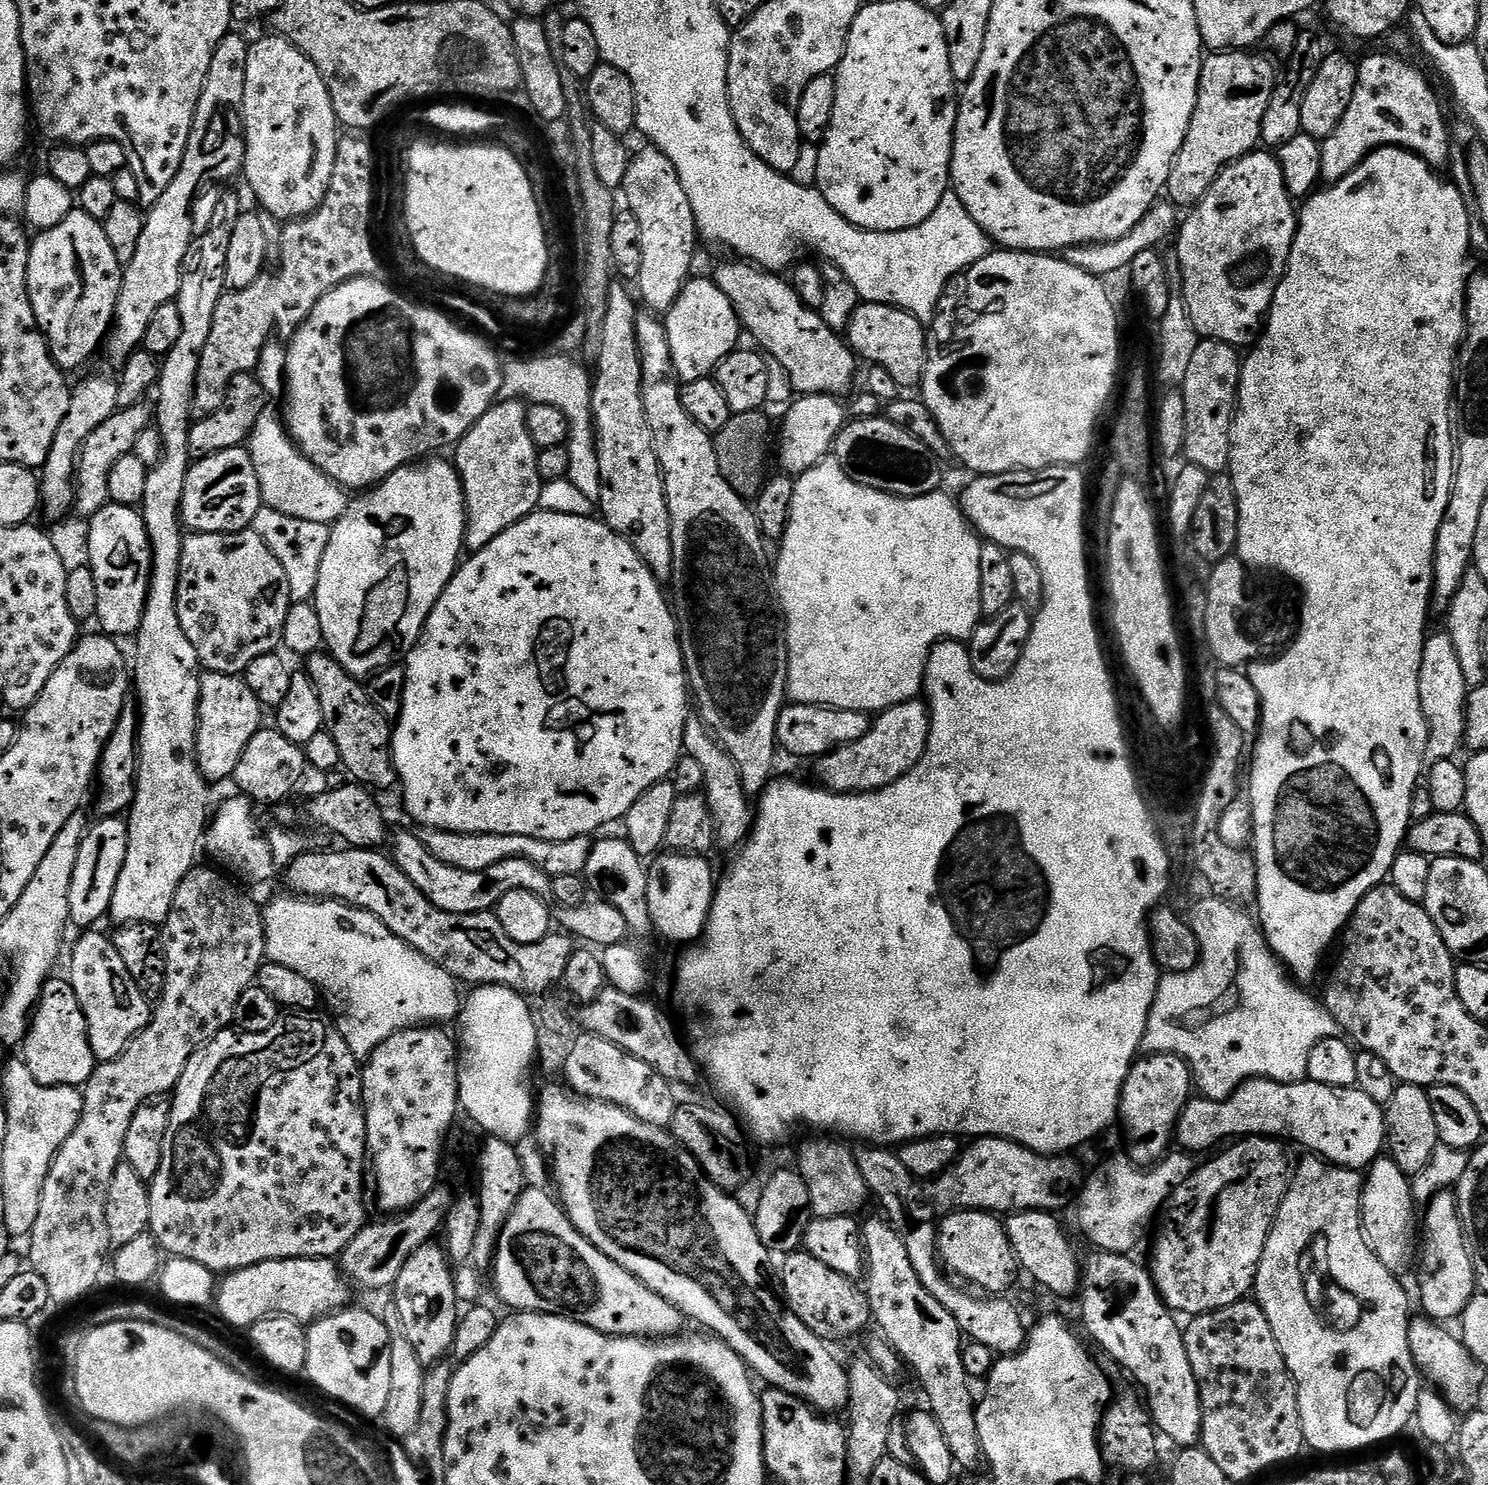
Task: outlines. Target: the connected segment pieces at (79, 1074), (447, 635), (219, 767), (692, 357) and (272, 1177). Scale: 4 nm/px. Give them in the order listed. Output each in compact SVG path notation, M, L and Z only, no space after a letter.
M49 978L40 991L40 1001L30 1017L28 1033L22 1041L22 1059L38 1082L46 1086L82 1086L90 1078L98 1063L92 1054L86 1014L74 994L71 979Z
M537 510L519 520L514 526L510 526L502 534L498 534L492 539L490 546L486 546L480 552L471 553L452 575L452 580L438 598L430 618L424 624L419 642L413 646L406 657L406 667L404 668L406 690L402 698L402 710L396 717L392 729L392 761L396 767L399 787L401 789L404 787L404 808L417 820L417 825L458 834L506 834L507 836L562 842L579 836L592 836L599 828L604 828L607 824L614 823L615 820L616 823L623 821L630 806L634 806L634 802L638 802L638 798L642 798L642 794L646 790L650 790L650 786L659 784L661 780L669 779L684 752L684 731L690 715L690 709L688 709L688 704L690 708L690 685L688 673L684 670L684 655L680 649L678 620L670 604L670 609L668 609L668 604L664 601L664 592L660 588L663 588L661 581L657 580L655 574L648 569L646 562L642 562L642 558L636 553L634 546L630 546L630 542L626 542L626 538L622 538L613 528L608 527L603 519L592 516L554 514Z
M205 671L200 678L200 718L196 722L196 764L209 785L235 777L236 767L254 734L260 731L262 706L239 675Z
M689 279L688 283L684 285L684 288L678 294L674 306L663 317L664 329L670 338L670 354L674 358L674 370L681 384L709 379L715 373L718 365L731 352L737 351L739 344L736 343L739 342L740 336L742 337L742 325L740 319L736 316L734 306L730 302L730 298L726 298L726 294L722 294L722 290L716 285L715 279L696 279Z
M298 1012L298 1013L295 1013L295 1014L282 1014L282 1015L280 1015L280 1017L279 1017L279 1018L278 1018L278 1019L276 1019L276 1021L275 1021L275 1022L274 1022L274 1026L270 1026L270 1030L266 1030L266 1031L265 1031L265 1032L241 1032L241 1031L239 1031L239 1030L225 1030L225 1031L222 1031L222 1032L219 1032L219 1033L218 1033L218 1034L217 1034L217 1035L216 1035L216 1037L215 1037L215 1038L213 1038L213 1040L211 1040L211 1042L210 1042L210 1043L209 1043L209 1044L206 1044L206 1045L204 1045L204 1047L203 1047L203 1048L200 1048L200 1049L199 1049L199 1050L197 1050L197 1052L195 1052L195 1054L193 1054L193 1056L192 1056L192 1057L191 1057L191 1058L190 1058L190 1062L189 1062L189 1063L188 1063L188 1065L187 1065L187 1066L186 1066L186 1070L182 1070L182 1078L181 1078L181 1079L180 1079L180 1080L179 1080L179 1082L178 1082L178 1083L176 1083L176 1087L175 1087L175 1089L174 1089L174 1095L173 1095L173 1096L172 1096L172 1097L171 1097L171 1101L172 1101L172 1109L171 1109L171 1110L170 1110L170 1126L169 1126L169 1127L168 1127L168 1129L167 1129L167 1130L166 1130L166 1138L165 1138L165 1139L164 1139L164 1145L163 1145L163 1146L162 1146L162 1166L158 1166L158 1174L157 1174L157 1175L156 1175L156 1177L154 1177L154 1178L153 1178L153 1180L152 1180L152 1181L151 1181L151 1182L150 1182L150 1187L149 1187L149 1190L148 1190L148 1193L149 1193L149 1194L150 1194L150 1222L149 1222L149 1223L148 1223L148 1226L149 1226L149 1229L150 1229L150 1232L151 1232L151 1235L152 1235L152 1236L153 1236L153 1237L154 1237L154 1239L155 1239L155 1241L156 1241L156 1243L157 1243L157 1245L159 1245L159 1247L160 1247L160 1248L161 1248L161 1249L163 1249L163 1251L164 1251L164 1252L165 1252L165 1250L166 1250L166 1251L168 1251L168 1253L167 1253L167 1255L168 1255L168 1256L169 1256L169 1257L172 1257L172 1258L175 1258L175 1259L178 1259L178 1260L193 1260L193 1261L194 1261L194 1262L198 1262L198 1263L199 1263L199 1264L201 1264L201 1265L202 1265L202 1266L206 1266L206 1267L207 1267L207 1268L209 1268L209 1270L211 1270L211 1272L213 1272L213 1274L227 1274L227 1273L229 1273L229 1272L237 1272L237 1271L238 1271L238 1269L240 1269L240 1268L245 1268L245 1267L246 1267L246 1266L254 1266L254 1265L255 1265L255 1264L257 1264L257 1263L258 1263L258 1262L270 1262L270 1261L271 1261L271 1260L322 1260L322 1259L325 1259L325 1258L336 1258L336 1257L339 1257L339 1255L340 1255L340 1253L341 1253L341 1252L343 1252L343 1251L344 1251L344 1247L345 1247L345 1246L347 1246L347 1244L348 1244L348 1243L349 1243L349 1242L351 1242L351 1241L352 1241L352 1239L353 1239L353 1238L354 1238L354 1237L356 1237L356 1235L358 1235L358 1234L359 1234L359 1233L360 1233L360 1230L361 1230L361 1228L363 1228L363 1227L364 1227L364 1225L365 1225L365 1223L366 1223L366 1217L364 1217L364 1164L365 1164L365 1168L366 1168L366 1161L367 1161L367 1160L368 1160L368 1159L369 1159L369 1155L368 1155L368 1135L367 1135L367 1134L366 1134L366 1118L365 1118L365 1117L364 1117L364 1099L363 1099L363 1098L362 1098L362 1078L361 1078L361 1077L360 1077L360 1074L361 1074L361 1071L362 1071L362 1064L361 1064L361 1061L360 1061L360 1060L359 1060L359 1059L358 1059L358 1058L357 1058L357 1057L356 1057L356 1055L355 1055L355 1054L353 1054L353 1053L352 1053L352 1051L351 1051L351 1050L350 1050L350 1046L346 1046L346 1042L345 1042L345 1041L344 1041L344 1039L343 1039L343 1038L342 1038L342 1034L341 1034L341 1033L340 1033L340 1032L339 1032L339 1031L338 1031L338 1030L337 1030L337 1029L336 1029L336 1025L335 1025L335 1023L333 1023L333 1021L332 1021L332 1020L331 1020L331 1019L329 1019L329 1020L323 1020L323 1018L322 1018L322 1017L320 1017L320 1016L316 1016L316 1015L317 1015L317 1014L309 1014L309 1013L306 1013L306 1012Z

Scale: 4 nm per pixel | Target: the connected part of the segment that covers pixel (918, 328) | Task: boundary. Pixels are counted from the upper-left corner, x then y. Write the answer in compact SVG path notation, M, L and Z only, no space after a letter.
M861 303L852 315L846 329L849 348L856 353L861 361L869 360L869 365L887 370L900 384L901 389L908 390L921 383L924 378L924 367L928 361L928 346L925 325L914 318L910 312L895 308L889 304Z

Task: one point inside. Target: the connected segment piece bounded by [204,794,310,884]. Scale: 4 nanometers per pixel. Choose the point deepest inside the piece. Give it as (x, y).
(236, 838)

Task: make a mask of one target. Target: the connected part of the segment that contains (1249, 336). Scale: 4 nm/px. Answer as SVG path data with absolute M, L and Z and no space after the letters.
M1257 150L1250 153L1249 156L1244 156L1240 160L1234 161L1234 163L1224 168L1222 174L1214 182L1214 186L1210 186L1210 190L1201 198L1195 209L1189 211L1187 215L1185 215L1188 216L1185 220L1183 217L1182 223L1178 228L1178 235L1175 237L1175 240L1177 239L1176 244L1180 247L1178 263L1180 266L1180 273L1182 274L1182 282L1184 283L1186 310L1190 314L1190 322L1194 322L1194 330L1200 337L1205 340L1226 342L1237 350L1244 350L1249 346L1255 345L1267 321L1268 312L1272 309L1272 299L1278 290L1280 279L1288 269L1288 259L1292 253L1292 243L1296 237L1296 230L1298 227L1298 208L1297 205L1294 206L1292 204L1295 204L1294 198L1286 190L1286 182L1282 178L1282 166L1280 165L1279 159L1277 159L1271 151Z

